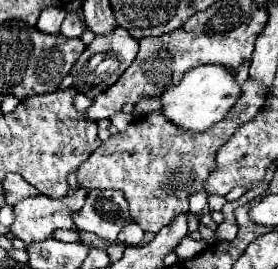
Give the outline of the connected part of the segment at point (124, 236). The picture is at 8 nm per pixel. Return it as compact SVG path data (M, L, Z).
M127 223L127 225L121 229L117 241L123 243L123 245L127 245L127 247L135 247L135 245L141 245L141 243L143 243L143 235L145 235L145 233L143 233L143 229L141 229L137 223Z

